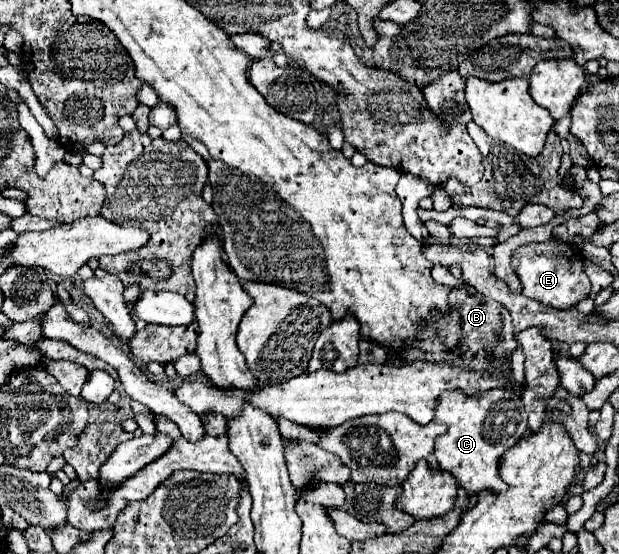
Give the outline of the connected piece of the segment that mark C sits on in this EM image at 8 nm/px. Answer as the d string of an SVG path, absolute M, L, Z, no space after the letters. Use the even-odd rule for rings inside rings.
M493 388L493 392L483 392L481 396L465 396L465 392L443 392L437 398L435 420L447 426L447 432L439 436L435 444L439 466L451 472L469 496L481 490L503 492L507 484L497 474L499 458L519 442L523 430L527 428L521 396L505 388ZM515 410L519 410L519 416Z

